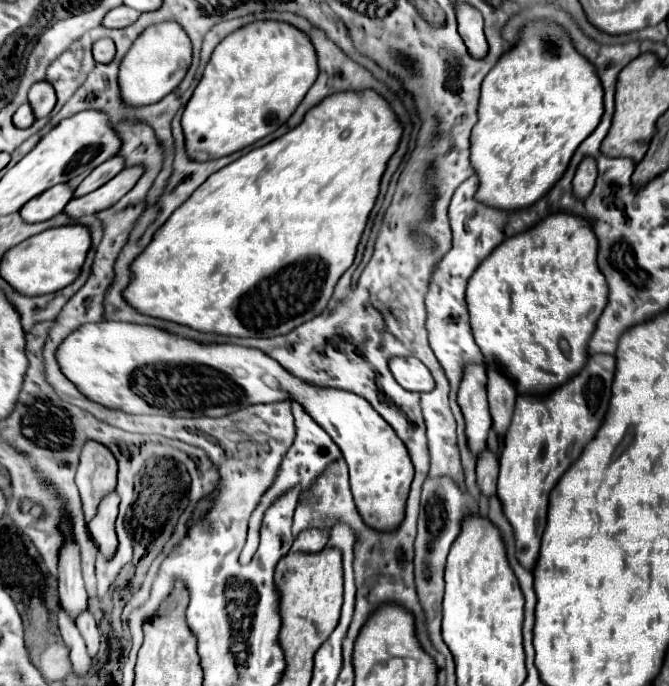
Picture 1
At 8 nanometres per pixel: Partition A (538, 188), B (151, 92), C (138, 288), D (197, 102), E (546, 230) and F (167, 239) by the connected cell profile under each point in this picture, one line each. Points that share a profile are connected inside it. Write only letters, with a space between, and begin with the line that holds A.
A
B
C F
D
E

